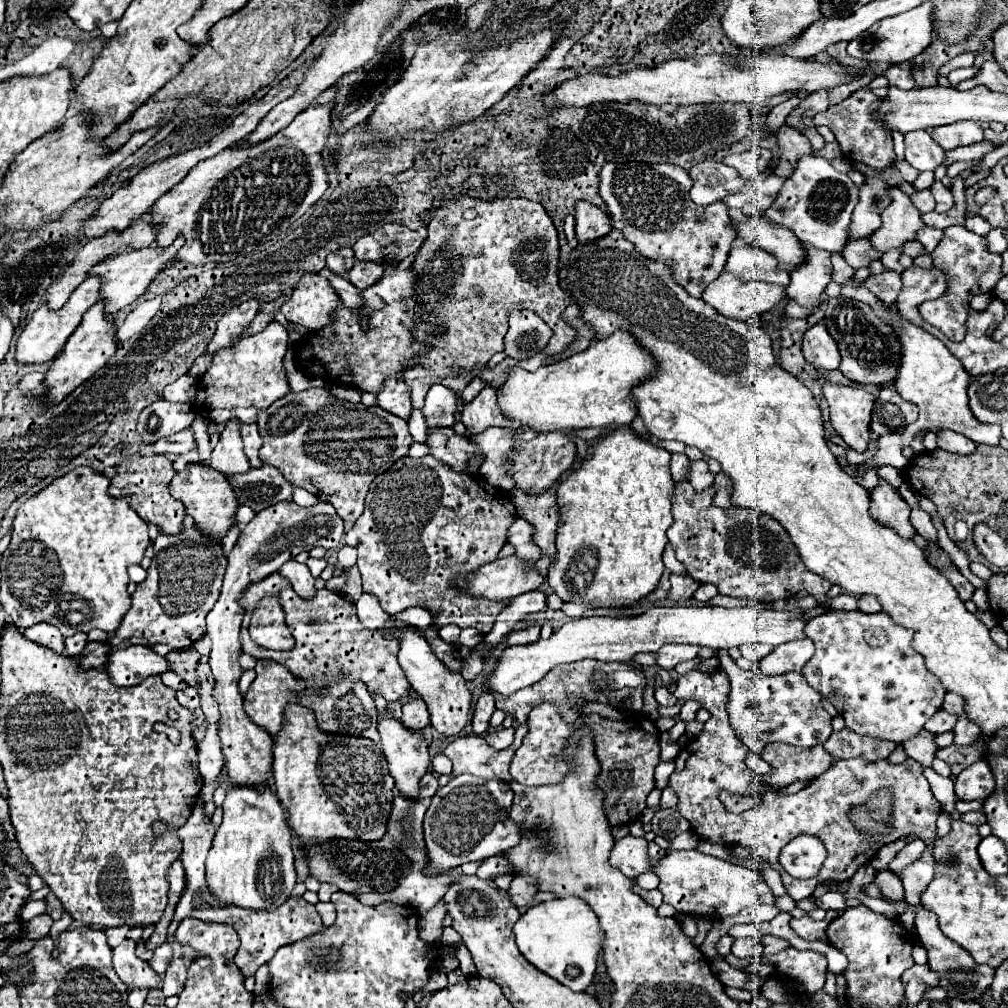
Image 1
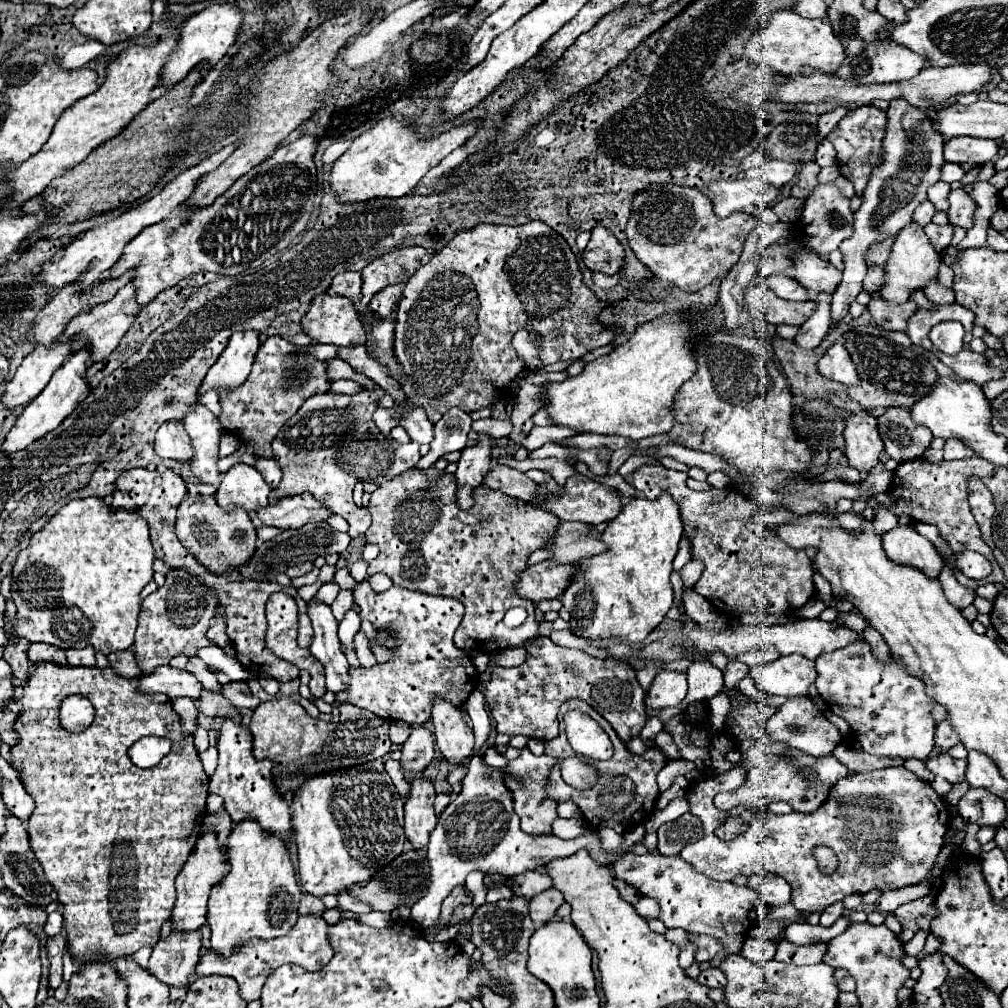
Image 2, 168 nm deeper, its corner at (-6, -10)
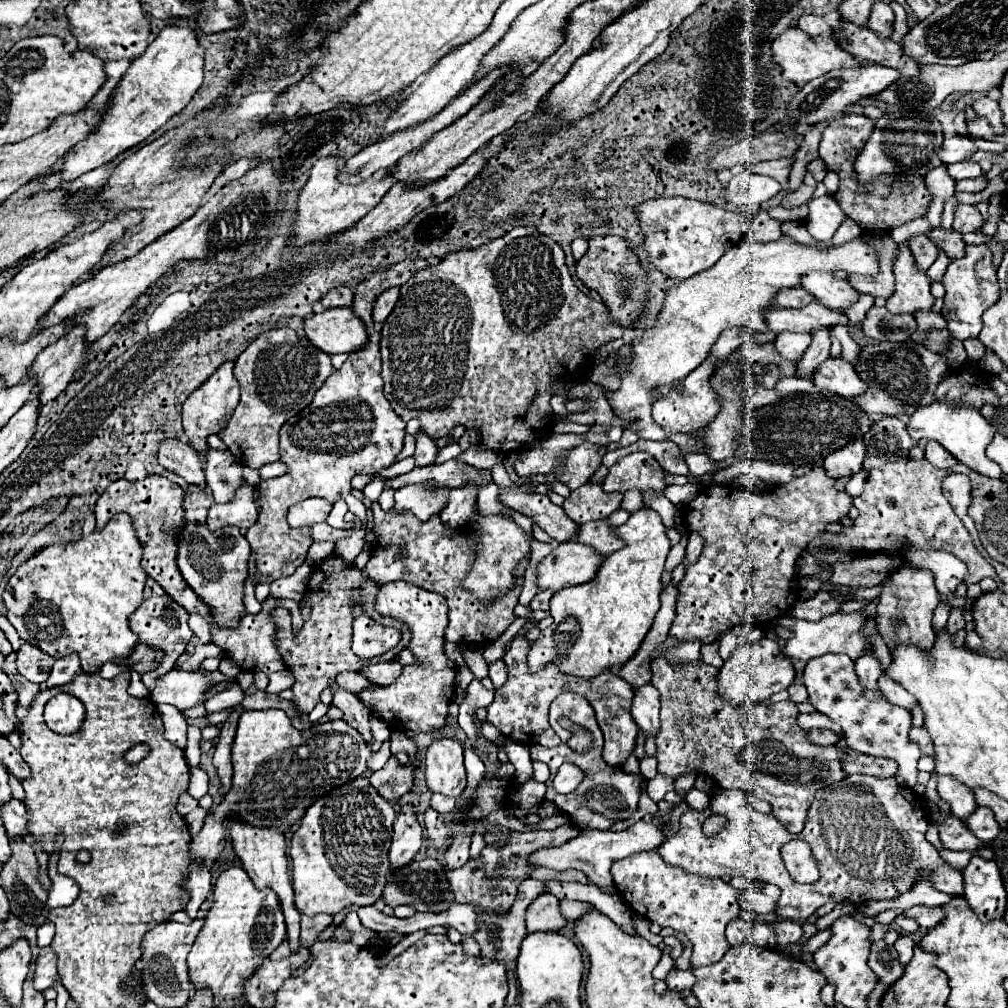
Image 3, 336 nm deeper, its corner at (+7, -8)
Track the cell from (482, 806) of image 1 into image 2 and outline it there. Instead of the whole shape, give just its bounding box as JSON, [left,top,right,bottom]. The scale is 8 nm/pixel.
[411,699,645,929]

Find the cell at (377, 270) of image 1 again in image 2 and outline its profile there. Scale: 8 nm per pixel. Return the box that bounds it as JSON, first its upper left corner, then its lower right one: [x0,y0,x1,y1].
[371,283,403,317]

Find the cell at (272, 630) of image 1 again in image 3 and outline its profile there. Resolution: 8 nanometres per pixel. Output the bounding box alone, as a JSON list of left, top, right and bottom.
[274,555,410,713]

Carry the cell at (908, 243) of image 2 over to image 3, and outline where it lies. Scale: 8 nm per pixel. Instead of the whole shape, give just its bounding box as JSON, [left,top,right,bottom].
[886,243,934,315]

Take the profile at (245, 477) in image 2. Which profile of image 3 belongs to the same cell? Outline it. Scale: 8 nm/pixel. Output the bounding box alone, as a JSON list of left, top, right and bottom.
[208,485,258,531]

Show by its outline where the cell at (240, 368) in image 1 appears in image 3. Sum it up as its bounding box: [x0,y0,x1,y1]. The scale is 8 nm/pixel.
[220,327,334,469]

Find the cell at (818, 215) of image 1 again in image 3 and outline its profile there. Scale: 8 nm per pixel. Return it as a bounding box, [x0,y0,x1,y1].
[806,195,844,241]

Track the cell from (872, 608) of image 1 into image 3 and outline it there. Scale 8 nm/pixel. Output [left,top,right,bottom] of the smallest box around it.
[856,653,882,689]

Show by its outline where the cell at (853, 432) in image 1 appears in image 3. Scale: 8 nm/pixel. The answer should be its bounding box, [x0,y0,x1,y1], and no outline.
[824,443,866,479]

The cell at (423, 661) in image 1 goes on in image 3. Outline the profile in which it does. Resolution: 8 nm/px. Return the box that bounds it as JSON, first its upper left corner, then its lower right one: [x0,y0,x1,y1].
[426,739,466,797]

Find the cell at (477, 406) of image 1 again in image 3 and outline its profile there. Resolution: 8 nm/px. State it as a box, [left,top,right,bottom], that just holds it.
[440,485,476,527]

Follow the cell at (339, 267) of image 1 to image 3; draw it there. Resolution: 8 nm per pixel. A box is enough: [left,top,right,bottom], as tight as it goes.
[320,287,354,309]

